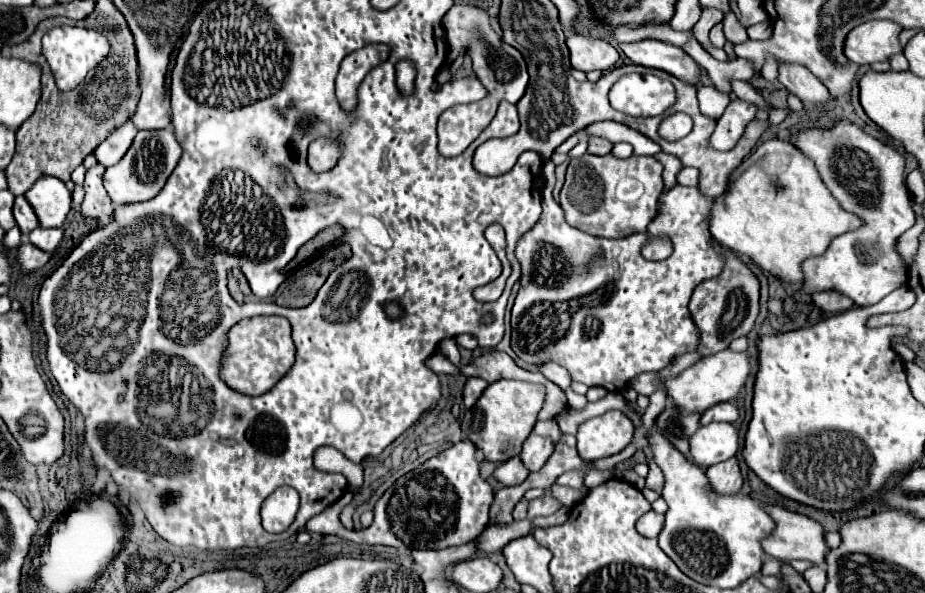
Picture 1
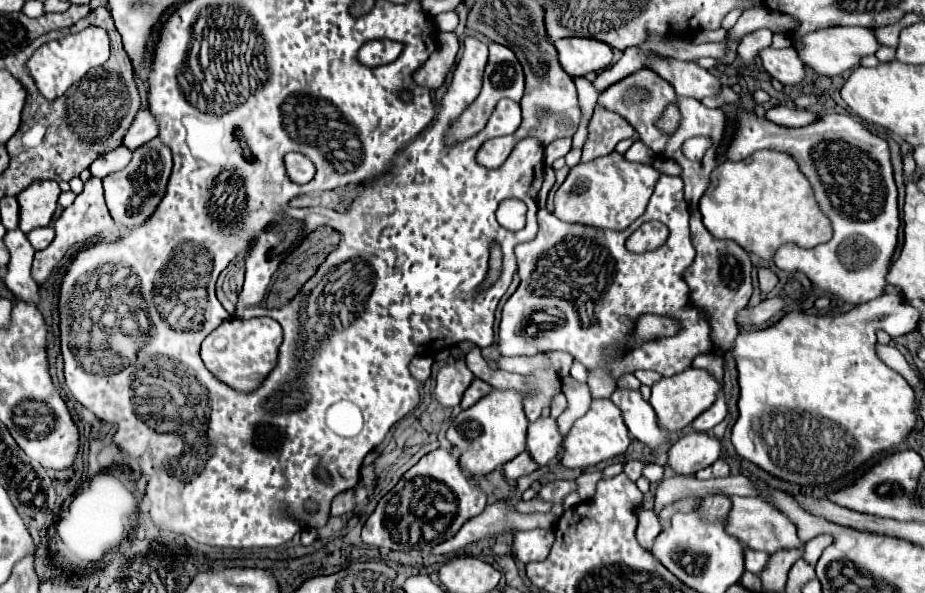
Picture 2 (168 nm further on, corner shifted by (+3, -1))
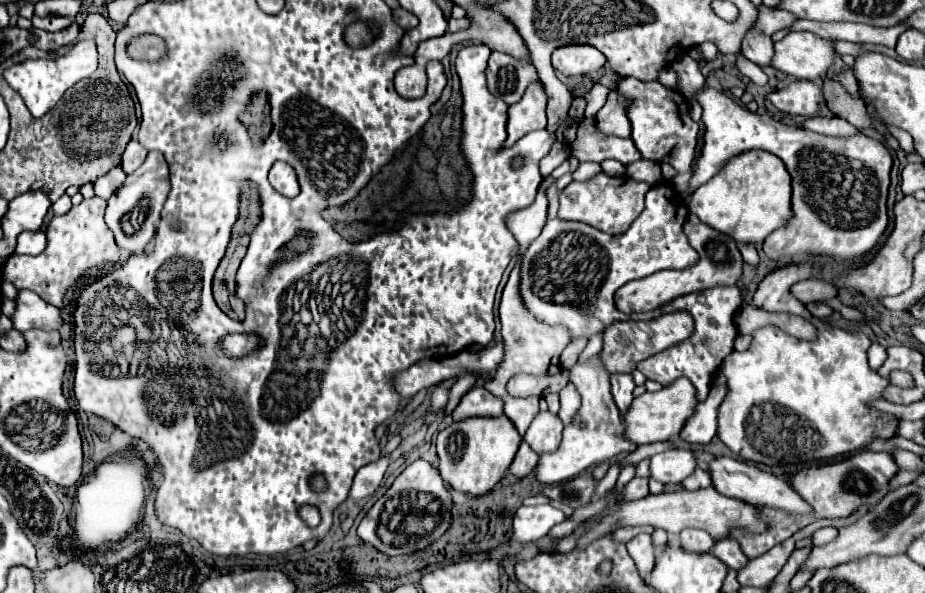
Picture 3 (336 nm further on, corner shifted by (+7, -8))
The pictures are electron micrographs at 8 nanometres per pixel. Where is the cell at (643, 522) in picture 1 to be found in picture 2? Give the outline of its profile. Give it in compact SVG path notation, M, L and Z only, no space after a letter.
M644 510L638 514L638 530L636 530L636 540L644 550L652 550L652 544L656 536L662 532L660 520L652 510Z

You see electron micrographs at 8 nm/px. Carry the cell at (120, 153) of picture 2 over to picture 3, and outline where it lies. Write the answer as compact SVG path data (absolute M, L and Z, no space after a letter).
M116 165L114 169L110 169L110 173L98 177L98 181L94 181L94 193L102 199L108 199L122 183L124 183L126 173L122 171L120 165Z

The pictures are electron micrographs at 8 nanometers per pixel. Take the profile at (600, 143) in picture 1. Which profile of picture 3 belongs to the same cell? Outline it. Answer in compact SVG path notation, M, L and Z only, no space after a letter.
M612 91L606 99L606 105L596 115L596 129L602 135L630 137L630 121L626 117L626 109L622 105L622 97L618 91Z

